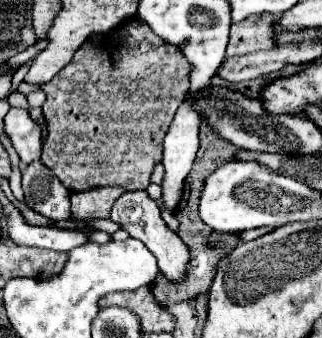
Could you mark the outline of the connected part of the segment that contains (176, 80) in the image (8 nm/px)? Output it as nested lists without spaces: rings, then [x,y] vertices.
[[[135,18],[123,22],[117,34],[121,38],[119,44],[111,46],[109,36],[105,36],[101,52],[91,42],[85,42],[71,62],[45,84],[47,100],[43,106],[49,106],[45,110],[49,136],[43,144],[41,162],[55,172],[69,192],[85,192],[101,186],[147,190],[153,166],[161,162],[163,136],[189,90],[193,64],[183,56],[181,48],[163,42],[151,28]]]

